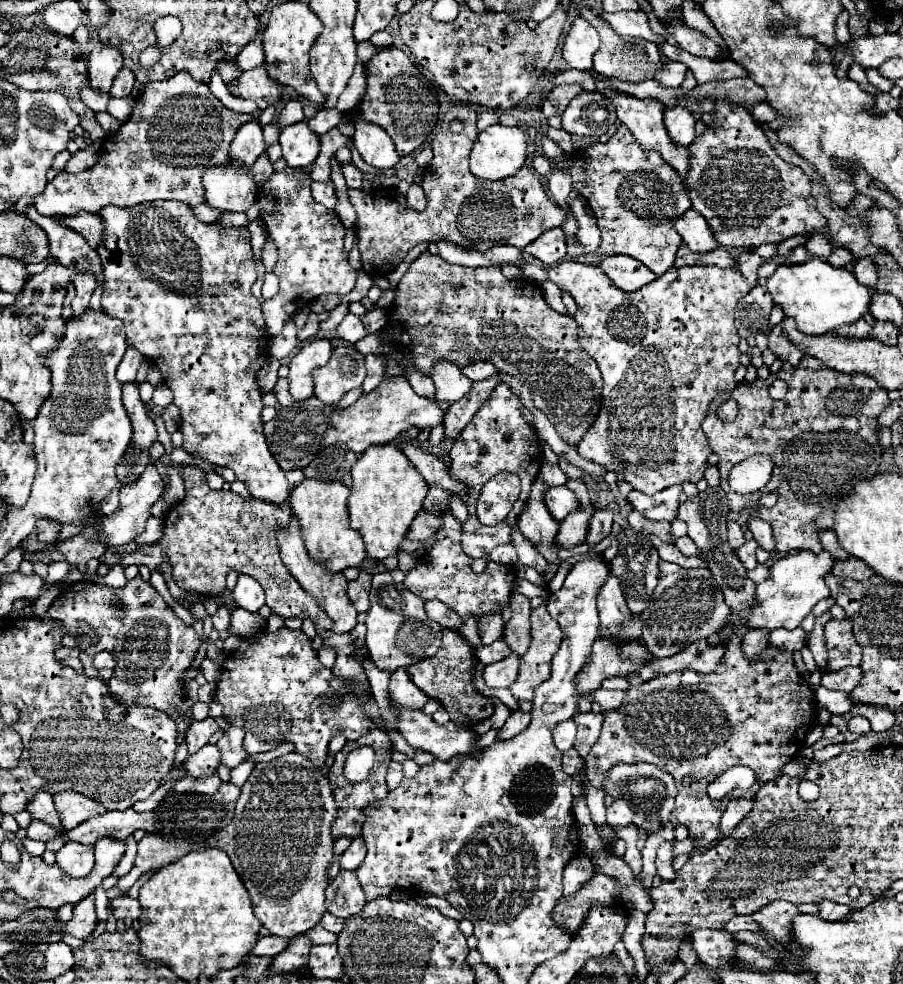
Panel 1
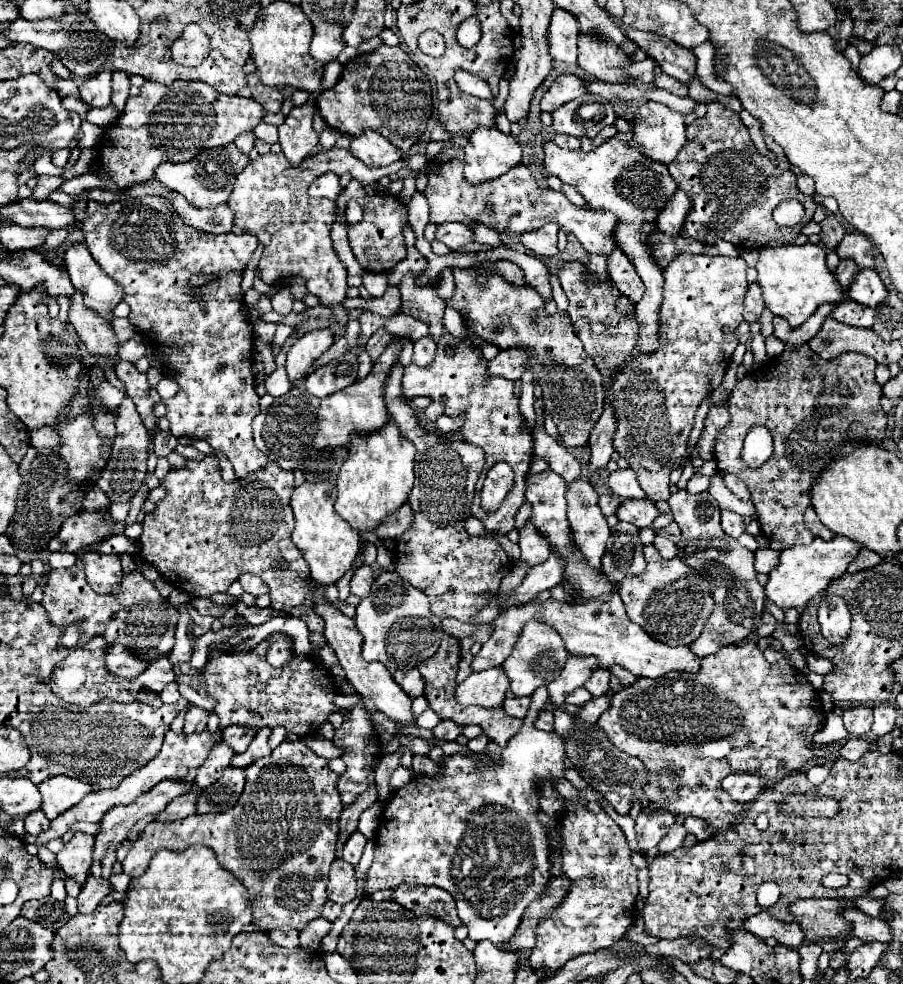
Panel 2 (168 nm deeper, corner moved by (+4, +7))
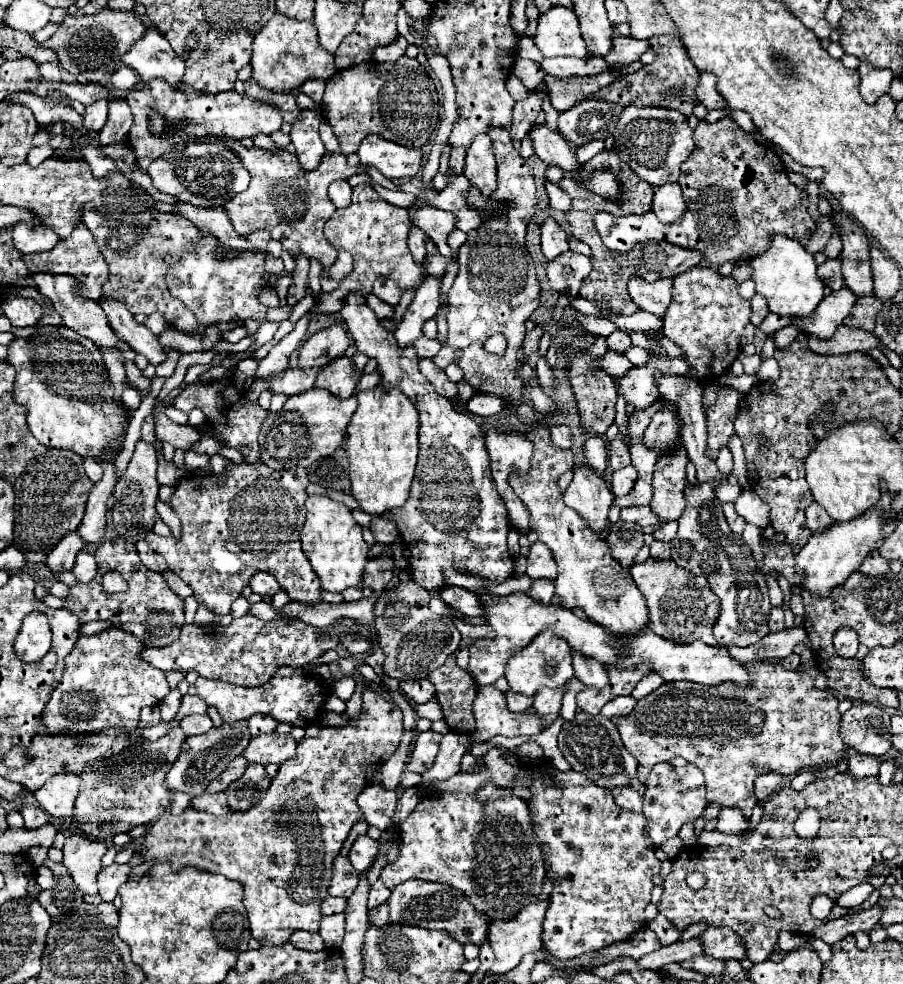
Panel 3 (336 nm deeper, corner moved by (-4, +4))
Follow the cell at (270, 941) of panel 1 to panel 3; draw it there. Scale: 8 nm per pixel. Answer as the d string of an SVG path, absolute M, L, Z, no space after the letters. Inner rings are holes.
M293 932L291 936L291 944L301 948L301 950L311 950L311 952L319 952L319 950L325 950L325 942L319 934L309 934L309 932Z

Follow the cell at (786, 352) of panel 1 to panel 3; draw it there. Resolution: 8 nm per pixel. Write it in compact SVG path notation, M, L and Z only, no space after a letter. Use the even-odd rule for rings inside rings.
M843 286L839 292L831 292L821 300L821 306L817 306L817 314L813 314L809 322L805 322L805 318L793 318L793 324L801 326L805 334L815 334L827 340L849 316L855 302L857 296L847 286Z

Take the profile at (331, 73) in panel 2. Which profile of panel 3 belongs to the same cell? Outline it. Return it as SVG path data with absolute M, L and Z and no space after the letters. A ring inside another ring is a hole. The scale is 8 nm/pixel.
M301 110L299 118L291 124L291 142L297 148L297 160L303 170L313 170L319 166L323 154L327 152L319 138L321 112Z

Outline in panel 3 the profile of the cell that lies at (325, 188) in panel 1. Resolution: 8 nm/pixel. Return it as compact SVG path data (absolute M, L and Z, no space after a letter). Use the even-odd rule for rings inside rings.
M335 180L329 186L329 198L337 208L347 208L351 204L351 184L347 180Z

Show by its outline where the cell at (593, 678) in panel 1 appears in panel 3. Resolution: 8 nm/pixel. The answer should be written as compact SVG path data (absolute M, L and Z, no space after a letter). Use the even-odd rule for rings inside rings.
M545 688L545 690L537 690L537 696L533 696L533 710L535 714L539 714L543 728L547 728L561 710L561 698L563 698L565 688Z

